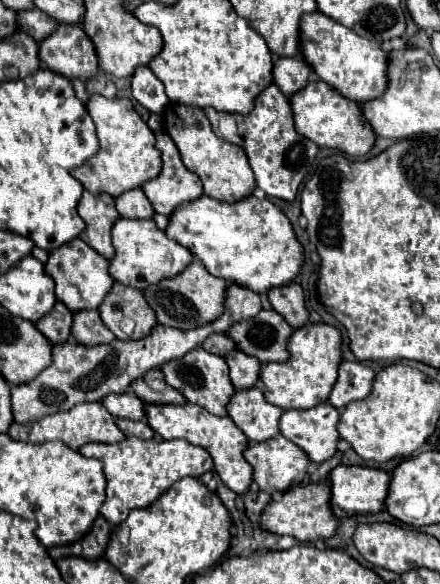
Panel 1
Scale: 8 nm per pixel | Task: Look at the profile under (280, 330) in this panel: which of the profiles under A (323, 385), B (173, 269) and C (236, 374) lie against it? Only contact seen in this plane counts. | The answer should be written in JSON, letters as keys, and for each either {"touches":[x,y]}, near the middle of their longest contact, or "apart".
{"A":{"touches":[286,350]},"B":"apart","C":{"touches":[251,355]}}

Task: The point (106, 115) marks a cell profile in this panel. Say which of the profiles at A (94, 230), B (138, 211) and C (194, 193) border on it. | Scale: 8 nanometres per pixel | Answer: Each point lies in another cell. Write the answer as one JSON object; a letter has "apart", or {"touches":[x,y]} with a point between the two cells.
{"A":{"touches":[99,194]},"B":{"touches":[127,191]},"C":{"touches":[161,159]}}

